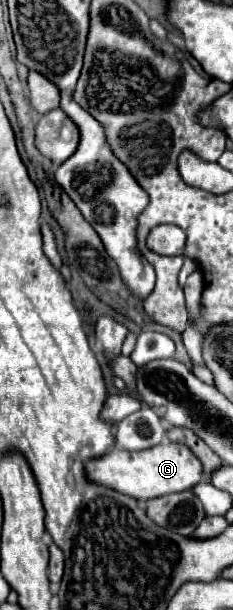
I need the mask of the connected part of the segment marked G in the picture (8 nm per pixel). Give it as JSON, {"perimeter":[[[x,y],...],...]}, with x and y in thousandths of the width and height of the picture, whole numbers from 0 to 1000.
{"perimeter":[[[682,728],[665,734],[631,734],[605,741],[536,741],[511,734],[476,734],[459,744],[365,757],[373,787],[485,800],[536,813],[579,820],[682,816],[700,810],[820,803],[863,780],[863,757],[811,741],[811,734],[768,728]]]}

